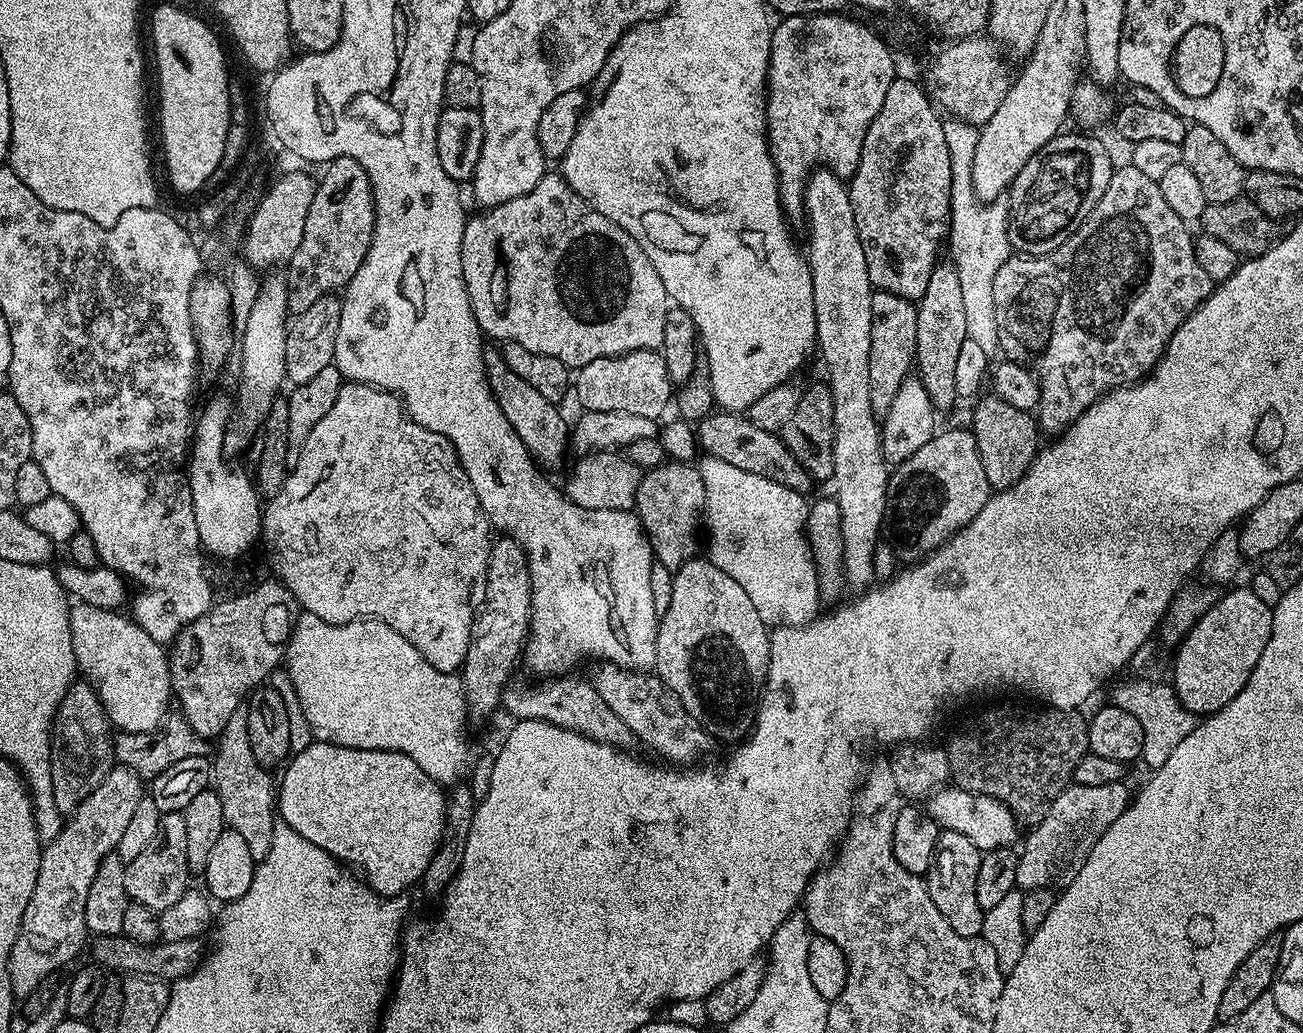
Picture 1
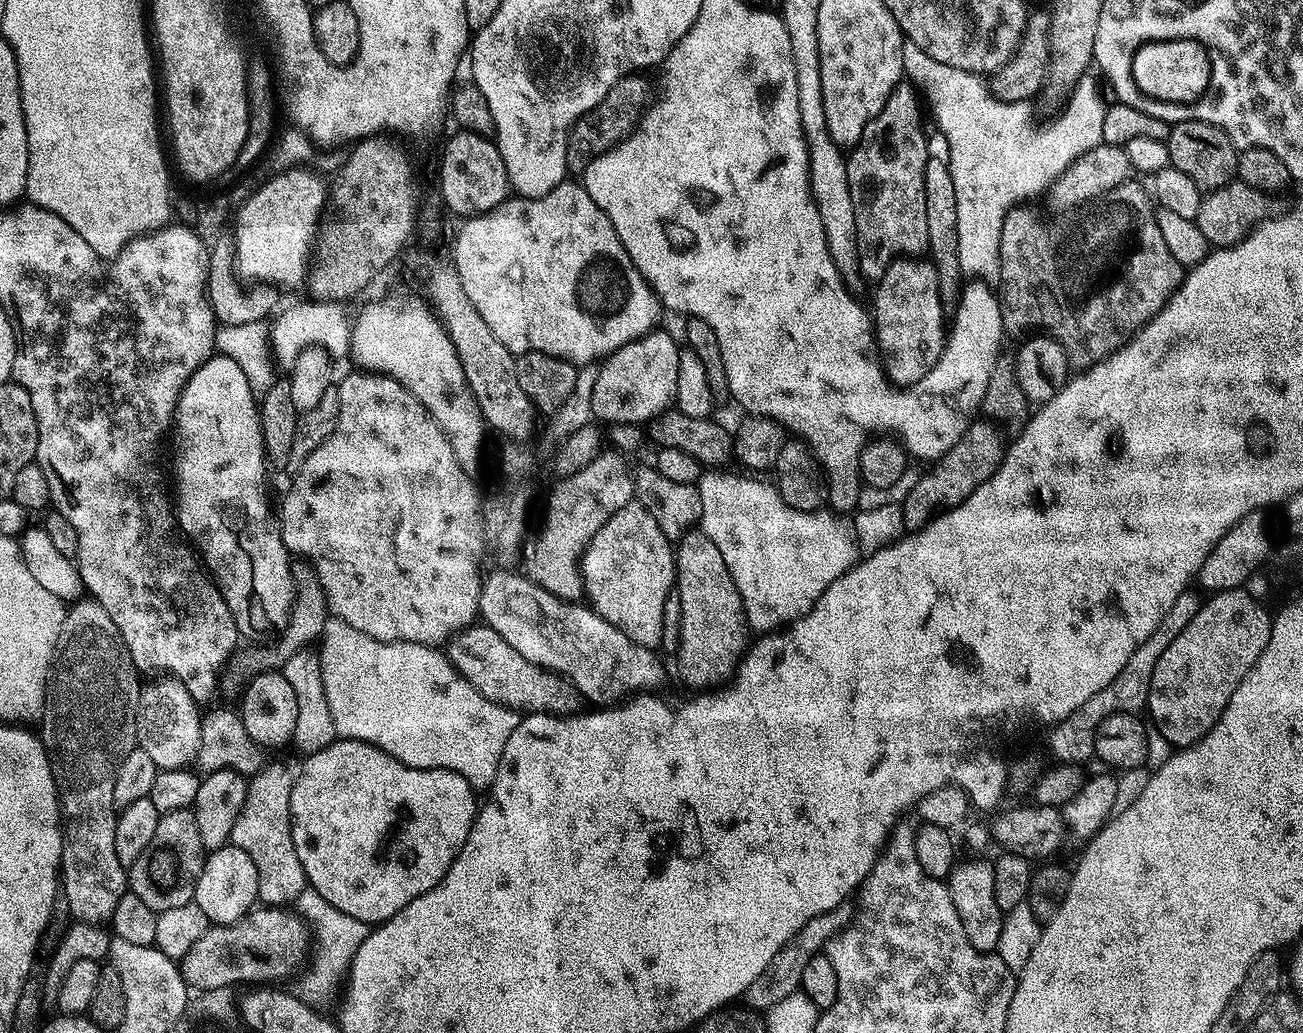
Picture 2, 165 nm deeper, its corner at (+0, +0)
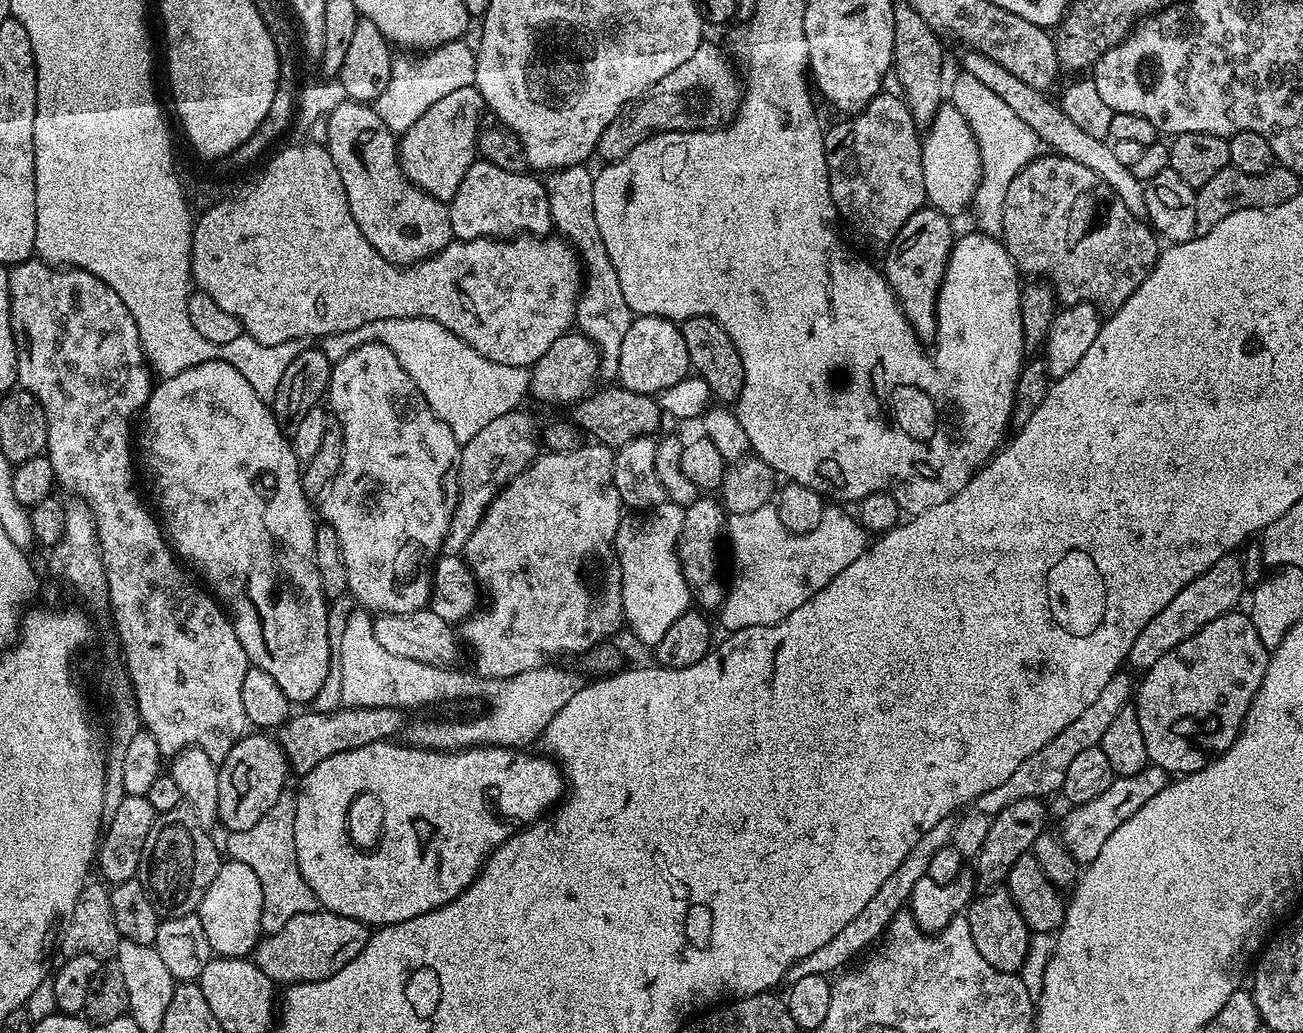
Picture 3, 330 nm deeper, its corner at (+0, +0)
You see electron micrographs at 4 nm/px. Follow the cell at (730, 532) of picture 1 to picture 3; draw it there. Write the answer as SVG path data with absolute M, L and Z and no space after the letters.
M771 503L758 510L750 510L750 514L727 517L726 540L727 543L728 540L732 543L732 584L730 580L724 594L724 604L718 609L720 624L725 633L782 622L782 618L794 614L798 606L810 602L810 598L814 598L814 594L818 594L822 586L842 574L842 570L846 570L846 566L854 562L854 558L858 558L870 547L869 533L865 532L859 519L840 508L843 507L825 507L822 522L818 522L814 530L801 536L795 536L793 532L786 530L786 526L782 526L780 513Z

